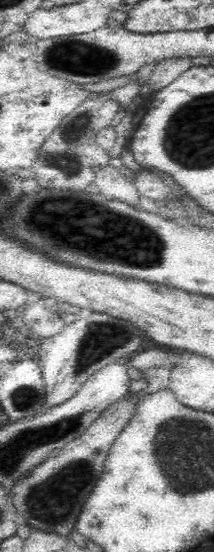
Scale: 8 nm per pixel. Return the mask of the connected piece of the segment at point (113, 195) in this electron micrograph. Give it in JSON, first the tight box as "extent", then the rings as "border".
{"extent":[95,164,138,208],"border":[[[108,164],[96,171],[95,183],[106,199],[117,199],[138,208],[138,190],[118,168]]]}

